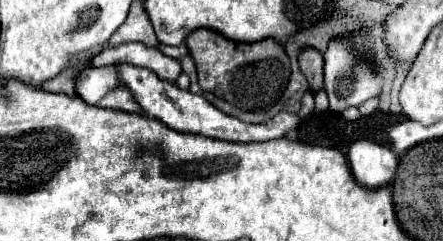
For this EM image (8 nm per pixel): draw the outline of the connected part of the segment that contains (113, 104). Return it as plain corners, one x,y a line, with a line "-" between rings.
116,87
114,91
110,91
100,103
100,107
108,107
108,109
120,109
120,111
130,111
130,113
142,113
142,107
138,107
138,103
134,103
130,91
126,91
126,87

